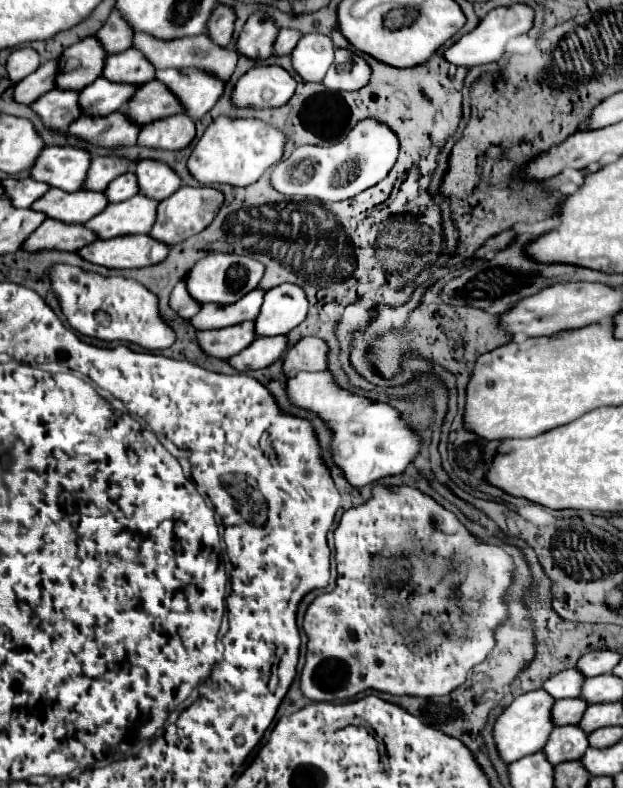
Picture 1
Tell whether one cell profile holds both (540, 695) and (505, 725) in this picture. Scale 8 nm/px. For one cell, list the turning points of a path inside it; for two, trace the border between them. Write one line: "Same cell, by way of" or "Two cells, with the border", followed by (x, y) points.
Same cell, by way of (519, 708)

